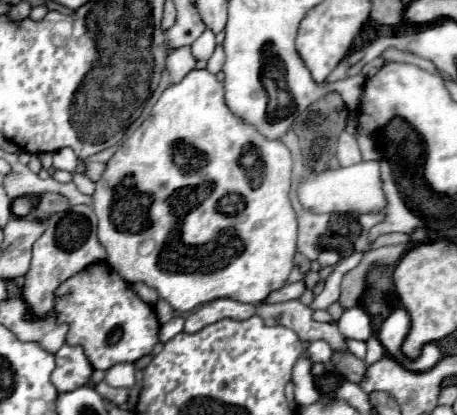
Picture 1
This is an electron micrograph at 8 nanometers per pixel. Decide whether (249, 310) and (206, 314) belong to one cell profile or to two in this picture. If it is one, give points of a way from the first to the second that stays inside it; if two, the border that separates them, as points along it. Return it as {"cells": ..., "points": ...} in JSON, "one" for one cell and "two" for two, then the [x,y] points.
{"cells":"one","points":[[220,305]]}

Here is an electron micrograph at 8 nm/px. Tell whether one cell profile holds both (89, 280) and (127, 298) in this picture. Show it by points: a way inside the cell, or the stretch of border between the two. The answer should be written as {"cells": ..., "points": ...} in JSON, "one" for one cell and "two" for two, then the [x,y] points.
{"cells":"one","points":[[108,293]]}

